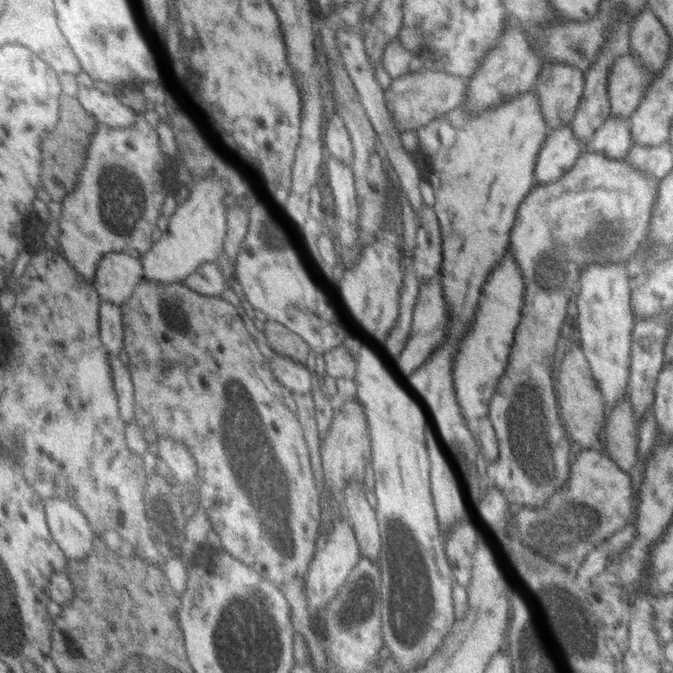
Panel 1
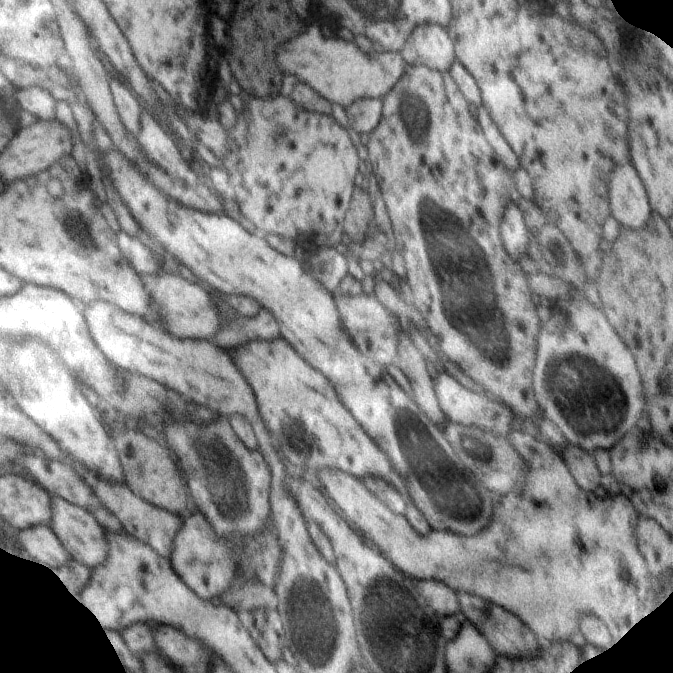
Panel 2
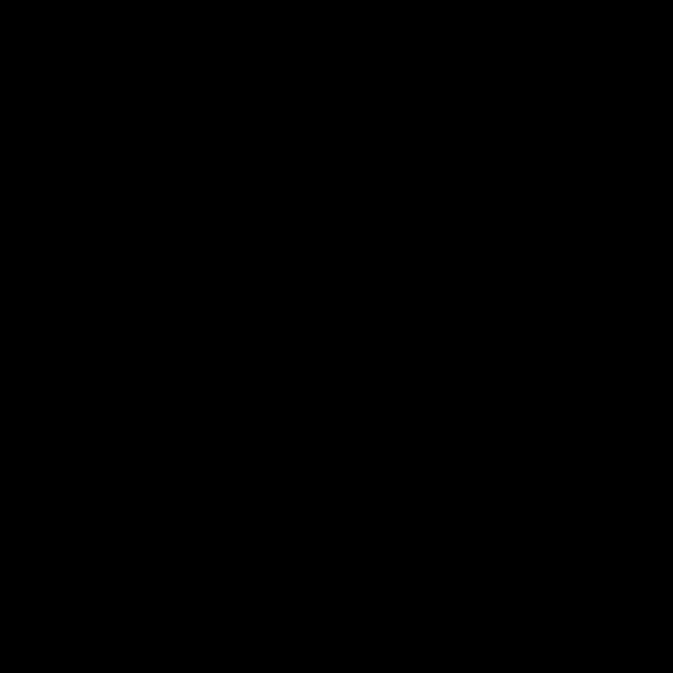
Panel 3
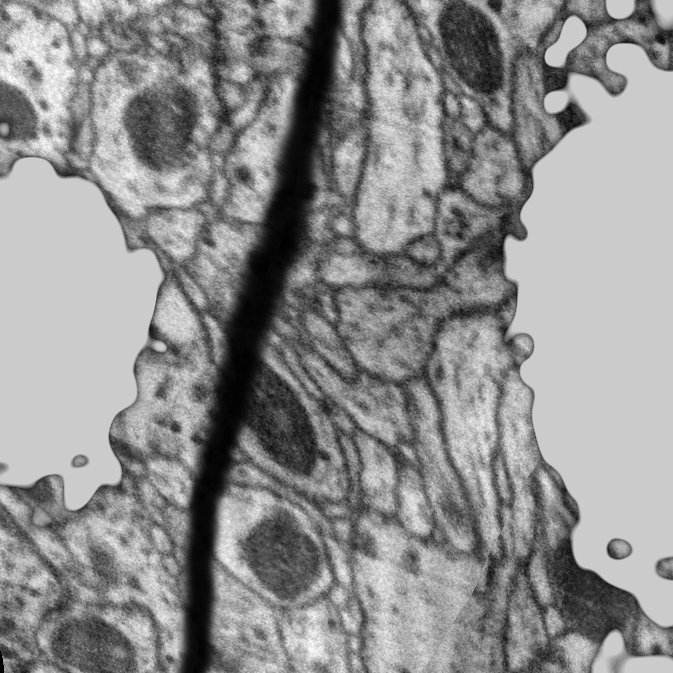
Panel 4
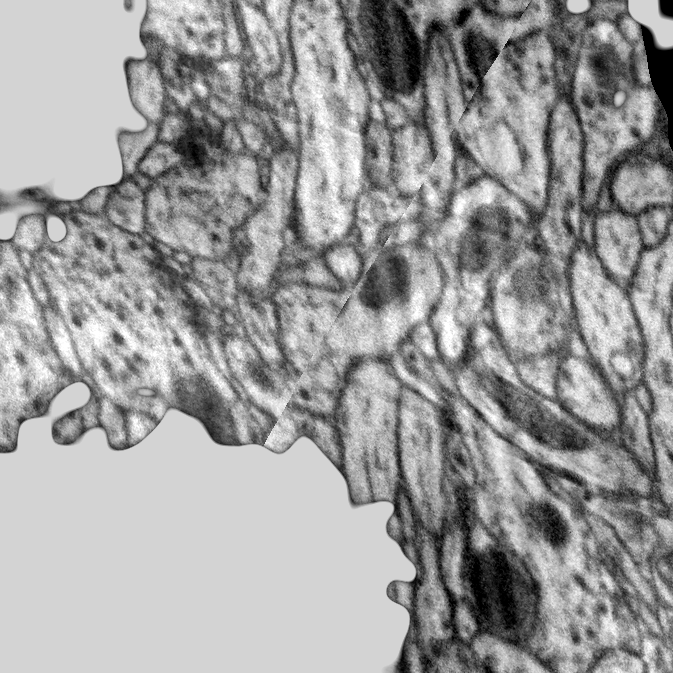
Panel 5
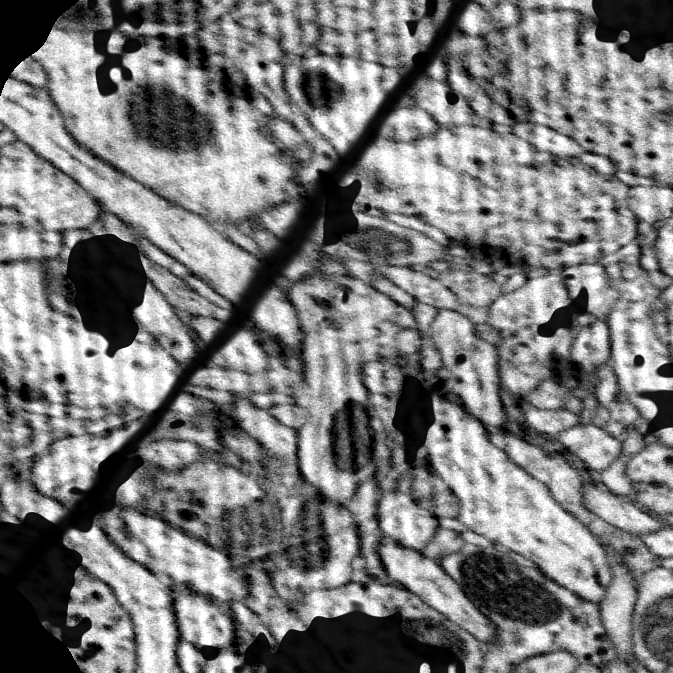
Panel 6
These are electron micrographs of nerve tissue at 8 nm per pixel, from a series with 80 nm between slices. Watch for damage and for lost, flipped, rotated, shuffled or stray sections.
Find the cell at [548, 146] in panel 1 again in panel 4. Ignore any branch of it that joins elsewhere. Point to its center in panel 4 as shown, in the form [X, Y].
[591, 2]

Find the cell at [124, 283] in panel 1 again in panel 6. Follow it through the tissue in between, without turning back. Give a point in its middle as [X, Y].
[650, 204]

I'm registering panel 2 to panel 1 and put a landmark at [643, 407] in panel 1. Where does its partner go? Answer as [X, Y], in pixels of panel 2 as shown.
[114, 521]

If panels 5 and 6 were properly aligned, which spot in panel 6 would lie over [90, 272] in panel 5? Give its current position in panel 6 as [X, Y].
[568, 212]

